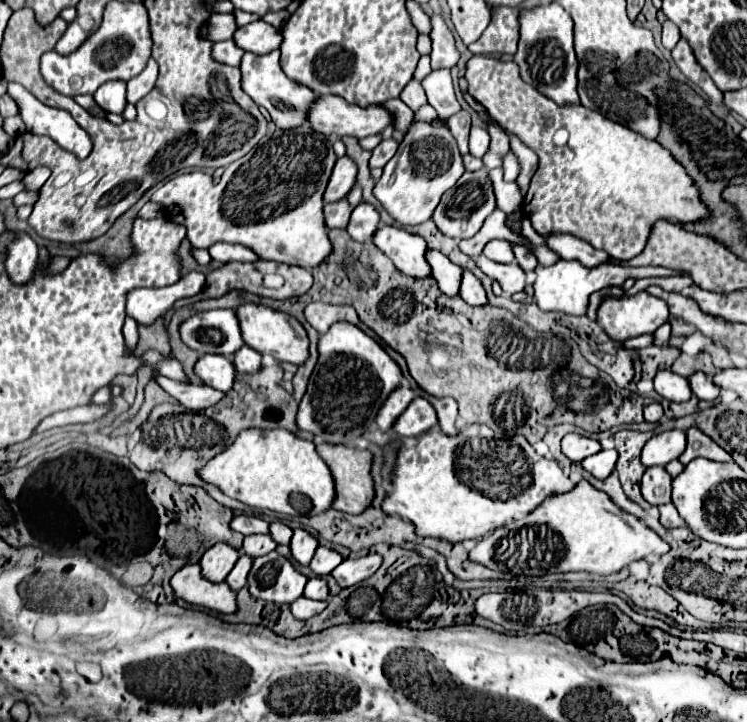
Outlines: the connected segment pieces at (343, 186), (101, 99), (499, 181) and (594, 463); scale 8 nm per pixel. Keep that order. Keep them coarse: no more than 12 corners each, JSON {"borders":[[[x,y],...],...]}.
{"borders":[[[338,158],[325,203],[345,199],[355,185],[357,165]],[[107,81],[95,91],[107,113],[125,111],[125,83]],[[491,169],[497,207],[513,213],[523,195],[517,183],[503,181],[503,169]],[[603,449],[583,461],[597,479],[607,479],[617,463],[615,449]]]}

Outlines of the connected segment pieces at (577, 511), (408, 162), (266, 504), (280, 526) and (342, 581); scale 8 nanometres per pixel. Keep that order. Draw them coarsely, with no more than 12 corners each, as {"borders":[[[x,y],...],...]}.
{"borders":[[[589,481],[547,497],[543,573],[611,575],[671,547]],[[417,121],[373,195],[399,225],[431,219],[463,171],[451,131]],[[243,431],[203,481],[245,505],[315,517],[335,481],[315,445]],[[281,521],[271,523],[271,537],[279,545],[289,545],[289,525]],[[369,553],[345,559],[333,569],[341,587],[371,577],[381,565],[381,555]]]}

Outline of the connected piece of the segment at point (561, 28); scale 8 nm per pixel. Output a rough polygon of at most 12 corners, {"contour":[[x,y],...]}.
{"contour":[[557,1],[521,13],[513,61],[557,105],[581,103],[573,21]]}

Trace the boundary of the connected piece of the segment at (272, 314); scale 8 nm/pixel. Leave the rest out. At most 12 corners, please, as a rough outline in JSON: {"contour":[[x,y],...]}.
{"contour":[[265,305],[237,309],[243,341],[281,363],[303,365],[303,325]]}

